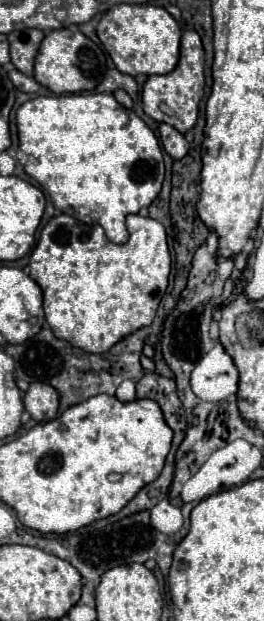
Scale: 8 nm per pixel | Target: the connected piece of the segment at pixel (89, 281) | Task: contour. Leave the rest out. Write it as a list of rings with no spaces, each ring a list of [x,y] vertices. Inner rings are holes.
[[[66,214],[52,218],[42,228],[28,266],[32,280],[44,292],[46,322],[50,324],[56,338],[68,340],[72,346],[78,346],[86,352],[104,354],[126,334],[132,334],[138,328],[152,324],[156,308],[168,286],[168,274],[172,262],[168,252],[166,230],[158,220],[144,218],[140,214],[130,214],[128,232],[130,238],[126,244],[114,244],[106,238],[102,226],[88,226]]]

